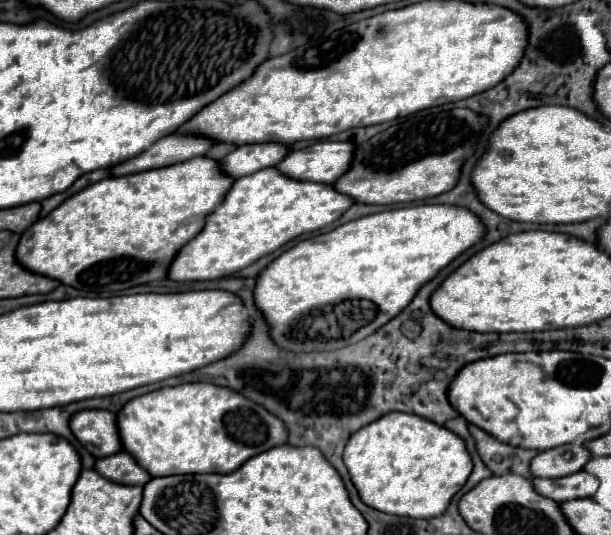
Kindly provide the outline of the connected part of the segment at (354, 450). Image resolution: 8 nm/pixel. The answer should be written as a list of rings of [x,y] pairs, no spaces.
[[[387,413],[359,429],[351,435],[343,461],[369,507],[413,519],[437,517],[447,511],[453,495],[467,483],[473,469],[471,455],[459,435],[411,413]]]

